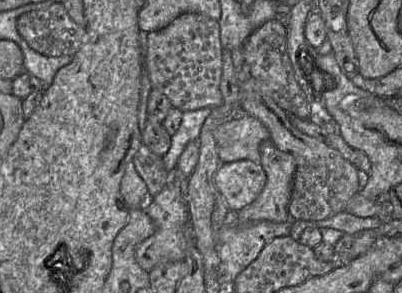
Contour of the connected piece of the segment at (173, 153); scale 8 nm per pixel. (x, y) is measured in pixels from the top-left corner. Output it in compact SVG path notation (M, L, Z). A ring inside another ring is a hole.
M206 107L196 111L184 111L181 125L171 137L169 151L162 157L166 170L170 173L177 167L179 157L187 144L198 140L201 128L212 108Z

